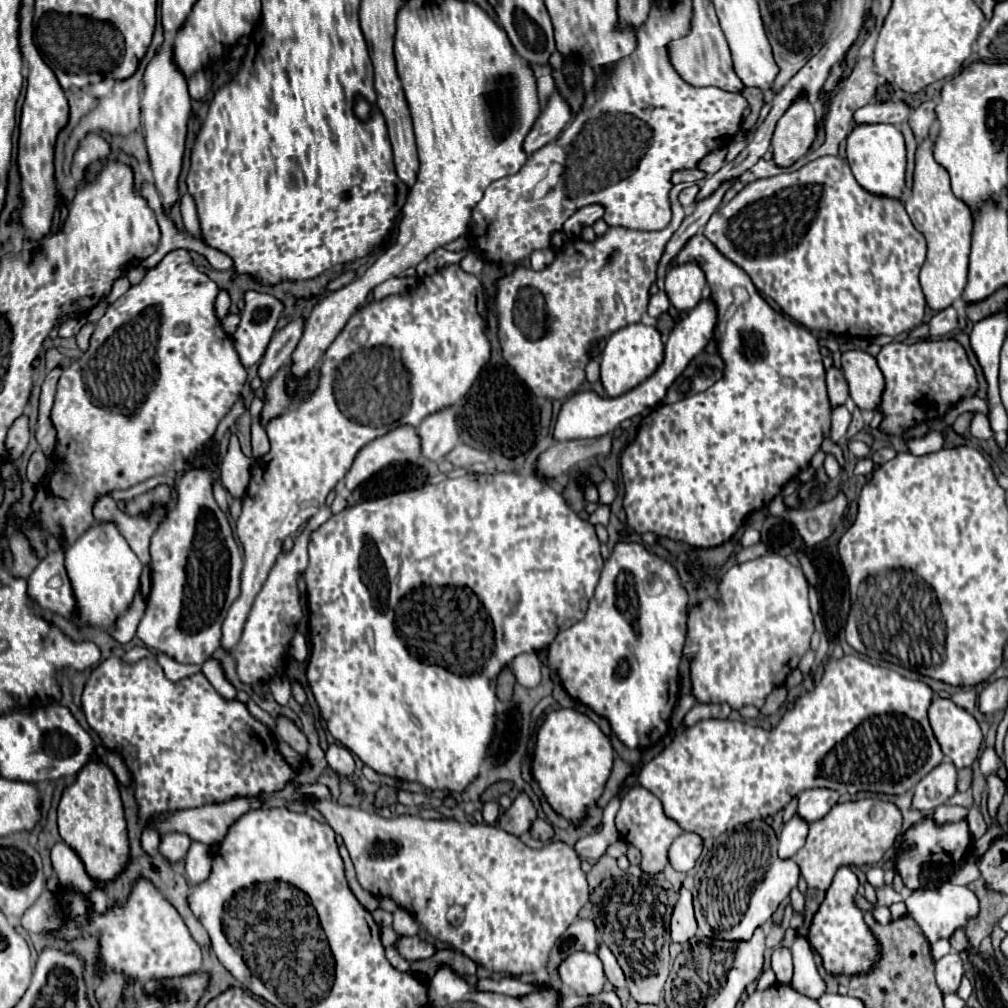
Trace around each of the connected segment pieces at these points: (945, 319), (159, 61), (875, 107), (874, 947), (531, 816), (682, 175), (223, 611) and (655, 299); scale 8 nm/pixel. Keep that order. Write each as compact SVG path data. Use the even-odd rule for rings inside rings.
M949 307L949 309L935 313L935 317L929 321L929 335L941 337L941 335L951 333L955 327L957 327L957 313L953 307Z
M161 47L157 51L153 61L145 69L143 85L145 85L145 91L141 95L141 123L145 127L145 141L147 141L149 161L151 161L153 177L155 177L155 187L163 197L165 211L169 213L171 205L179 199L177 177L181 173L187 121L189 121L189 113L191 113L191 97L187 93L187 81L177 71L171 49Z
M871 103L853 113L855 125L873 125L873 123L891 123L899 125L909 115L909 107L905 103Z
M847 865L839 867L831 887L827 889L827 897L821 903L817 915L813 917L813 923L809 929L811 945L819 951L819 955L823 957L825 969L833 975L867 973L871 969L873 961L879 957L879 945L863 921L861 909L857 909L853 903L857 885L859 885L859 881L857 881L857 875L851 871L851 867L847 867Z
M521 793L521 795L513 801L513 805L501 815L499 825L501 825L501 829L505 829L507 833L521 837L521 835L529 833L529 829L531 829L531 825L533 825L535 819L537 819L537 811L535 811L533 803L529 801L529 797L527 797L525 793Z
M683 169L683 171L673 173L673 183L683 183L683 181L697 183L697 181L703 181L703 179L707 179L707 173L703 173L701 169Z
M213 467L209 471L199 471L199 469L189 469L181 481L179 481L179 497L177 497L177 503L175 507L169 509L167 517L161 521L161 525L157 527L157 531L153 533L151 537L151 593L147 597L147 611L137 627L137 637L145 643L147 649L151 651L157 651L157 653L163 653L163 655L169 655L171 659L179 661L179 663L195 663L195 665L203 665L213 653L215 649L221 645L221 623L227 615L227 609L231 607L231 603L239 597L239 575L241 575L241 567L243 567L243 561L241 561L241 553L239 553L239 547L233 539L233 533L231 533L231 525L227 521L227 515L219 509L219 505L215 503L213 499L213 493L211 493L211 481L213 481L213 475L211 475Z
M659 289L651 299L649 299L649 309L647 309L647 313L651 315L651 317L659 317L661 313L665 313L667 309L669 309L669 297L667 297L667 293L663 291L663 289Z

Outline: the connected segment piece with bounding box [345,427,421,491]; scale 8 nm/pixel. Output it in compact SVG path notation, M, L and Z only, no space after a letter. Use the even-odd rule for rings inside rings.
M397 427L391 433L377 437L365 445L355 457L353 467L345 477L345 487L349 491L357 489L377 471L393 463L417 463L421 459L421 441L413 427Z

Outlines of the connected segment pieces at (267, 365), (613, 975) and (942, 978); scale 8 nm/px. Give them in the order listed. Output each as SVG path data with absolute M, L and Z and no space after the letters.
M299 315L299 317L291 319L281 331L277 331L273 335L271 345L267 347L267 353L265 353L263 361L259 363L259 377L263 381L269 381L289 361L295 345L301 339L303 323L305 323L305 319Z
M601 945L601 947L599 947L597 955L599 955L601 963L603 963L605 977L611 981L611 985L613 985L615 989L625 987L625 975L623 975L623 971L621 971L621 967L619 967L619 963L617 963L615 955L613 955L605 945Z
M949 953L935 963L937 985L943 993L957 993L964 975L963 961L958 953Z

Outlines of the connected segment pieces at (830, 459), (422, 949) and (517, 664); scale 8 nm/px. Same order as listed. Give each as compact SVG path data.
M831 453L825 457L825 471L827 471L827 477L829 477L829 479L837 479L839 473L841 473L839 461L837 461L835 455L831 455Z
M401 937L401 939L397 941L397 949L399 949L399 953L401 953L409 963L419 961L419 959L429 959L429 957L433 957L435 951L437 951L435 945L423 941L423 939L419 939L419 937Z
M535 653L517 655L511 663L511 669L515 671L517 683L521 683L523 687L537 687L541 681L541 663Z

